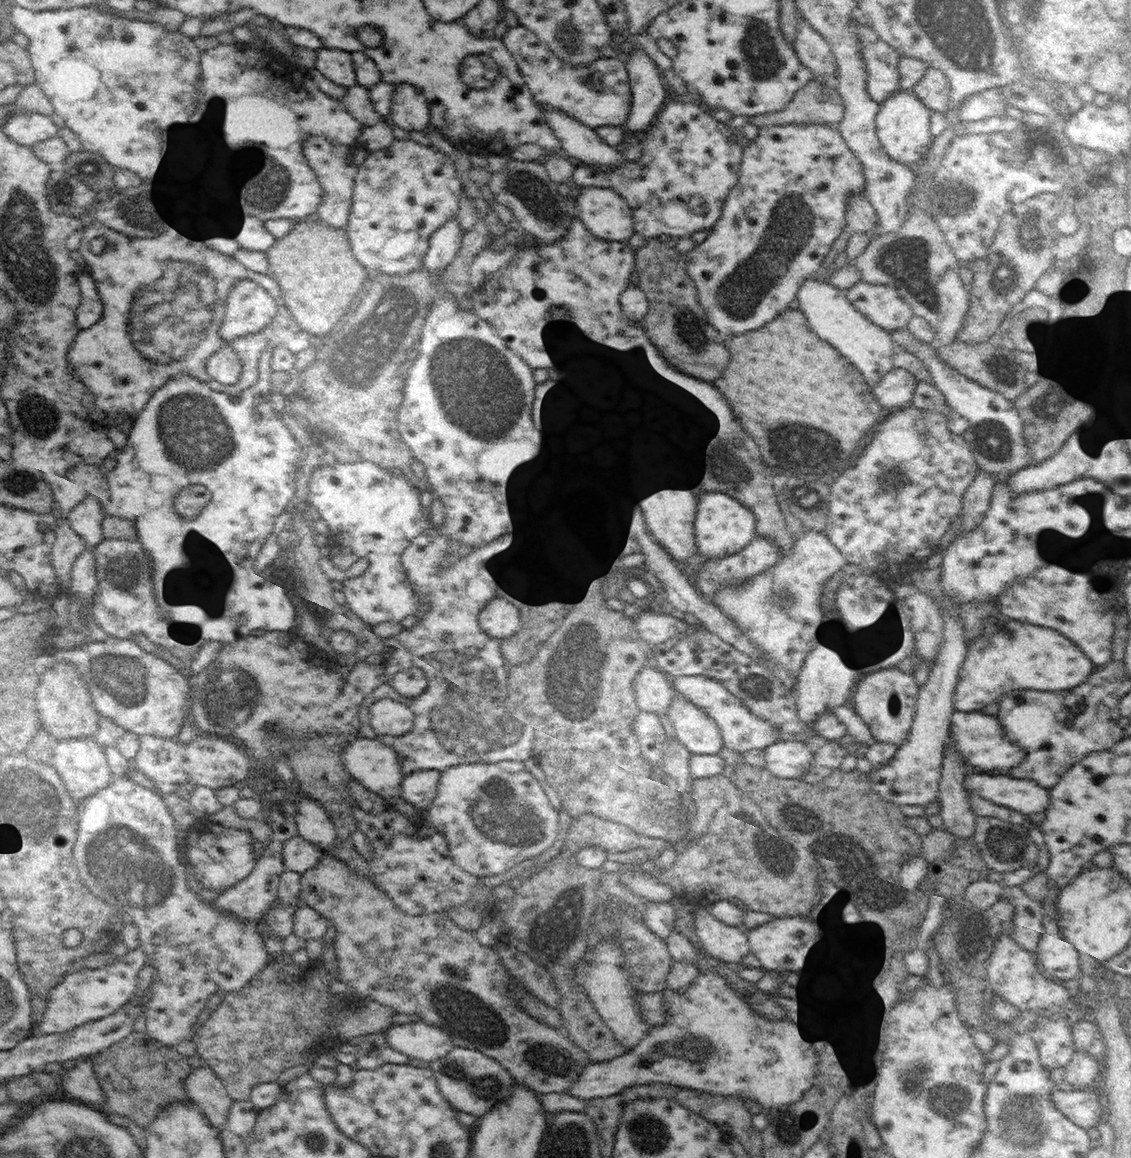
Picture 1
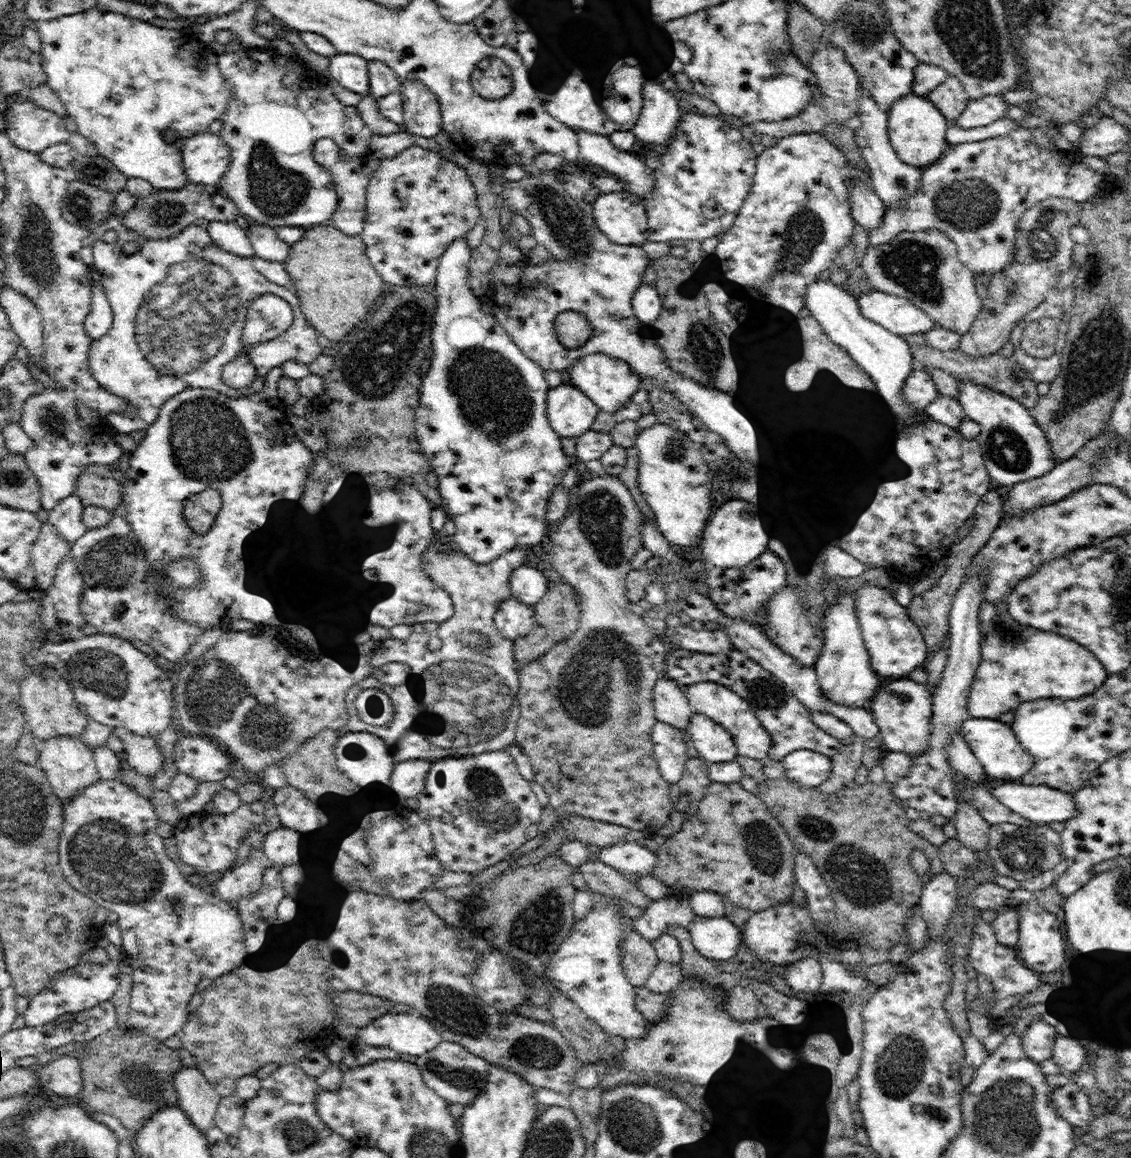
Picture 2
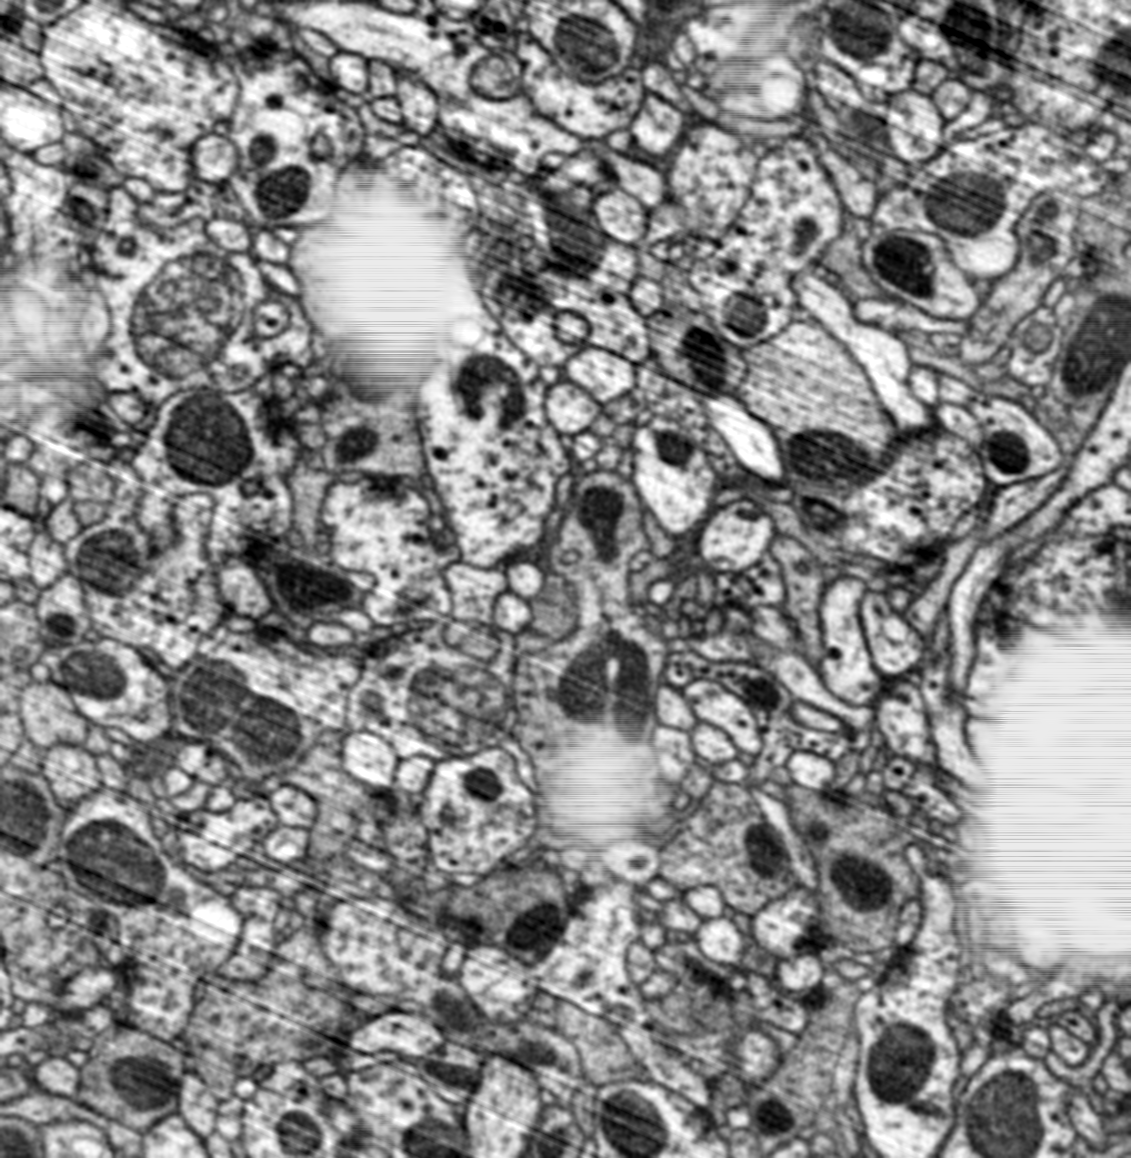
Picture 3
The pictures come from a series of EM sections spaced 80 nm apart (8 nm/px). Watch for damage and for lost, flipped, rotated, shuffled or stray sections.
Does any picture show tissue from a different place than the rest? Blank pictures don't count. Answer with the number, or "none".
none

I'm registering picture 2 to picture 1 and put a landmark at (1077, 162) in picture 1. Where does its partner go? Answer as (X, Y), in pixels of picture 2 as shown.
(1092, 169)

